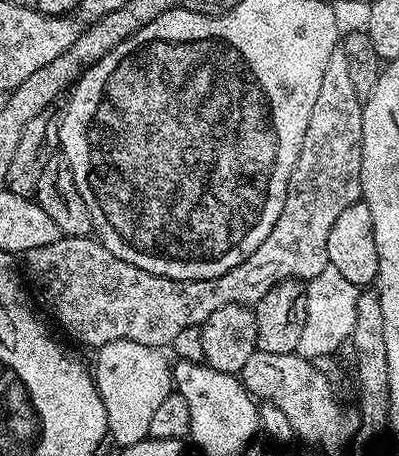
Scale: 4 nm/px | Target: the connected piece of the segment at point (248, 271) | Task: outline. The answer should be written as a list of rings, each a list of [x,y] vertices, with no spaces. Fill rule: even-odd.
[[[337,49],[329,57],[329,65],[325,69],[325,77],[321,77],[321,89],[317,92],[317,102],[313,105],[313,113],[309,117],[309,129],[305,129],[305,141],[301,145],[301,153],[297,157],[297,165],[289,177],[289,185],[285,193],[285,205],[281,205],[281,217],[277,217],[277,225],[273,225],[273,229],[269,229],[269,237],[265,237],[265,241],[261,241],[261,245],[257,245],[257,249],[253,249],[253,253],[249,253],[249,257],[245,257],[245,261],[241,261],[241,265],[229,269],[229,273],[221,273],[221,277],[213,277],[212,279],[170,279],[169,277],[161,277],[157,273],[149,273],[145,269],[137,269],[137,265],[129,265],[129,261],[121,261],[121,257],[117,257],[104,243],[99,242],[98,238],[60,237],[60,239],[53,241],[49,245],[41,245],[37,249],[29,249],[25,252],[25,259],[27,259],[27,275],[25,271],[26,282],[29,284],[30,290],[37,296],[37,299],[37,294],[39,294],[40,300],[38,299],[38,302],[40,304],[43,302],[51,310],[52,317],[77,342],[84,343],[87,347],[98,349],[104,347],[109,341],[128,339],[129,341],[137,341],[141,345],[149,345],[150,347],[158,347],[160,349],[166,348],[173,341],[173,337],[177,337],[177,333],[181,333],[181,329],[189,329],[190,327],[202,328],[204,321],[209,317],[209,313],[214,313],[215,310],[222,309],[225,305],[251,307],[259,303],[261,297],[265,297],[265,293],[269,293],[269,289],[273,289],[273,285],[277,285],[286,279],[308,281],[317,277],[327,267],[329,229],[333,229],[333,221],[337,221],[337,217],[342,211],[349,209],[349,205],[360,202],[363,194],[363,190],[361,189],[362,144],[363,103],[361,102],[360,95],[357,93],[357,89],[353,89],[353,80],[349,78],[349,61],[345,57],[343,50]]]

